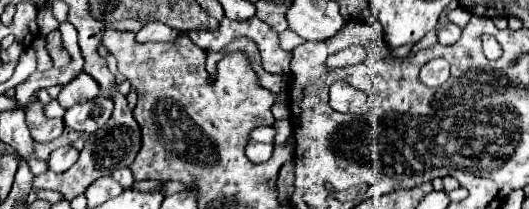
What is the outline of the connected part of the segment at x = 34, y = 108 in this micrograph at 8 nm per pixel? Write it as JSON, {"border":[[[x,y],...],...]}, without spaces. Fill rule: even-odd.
{"border":[[[40,99],[30,101],[26,107],[26,123],[30,127],[30,133],[36,143],[48,143],[62,135],[64,121],[62,119],[48,119],[44,115],[44,105]]]}

